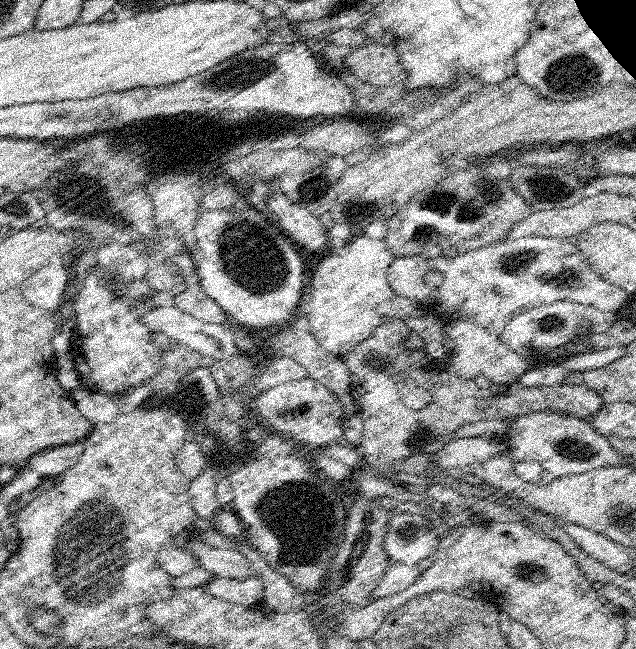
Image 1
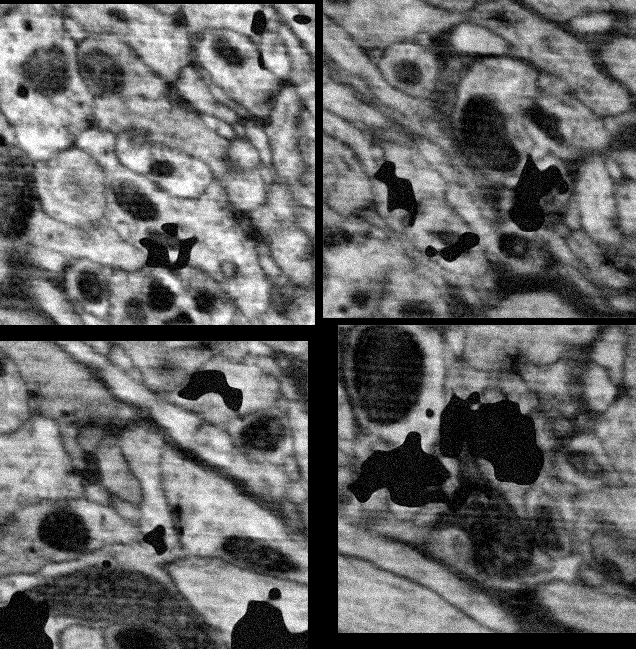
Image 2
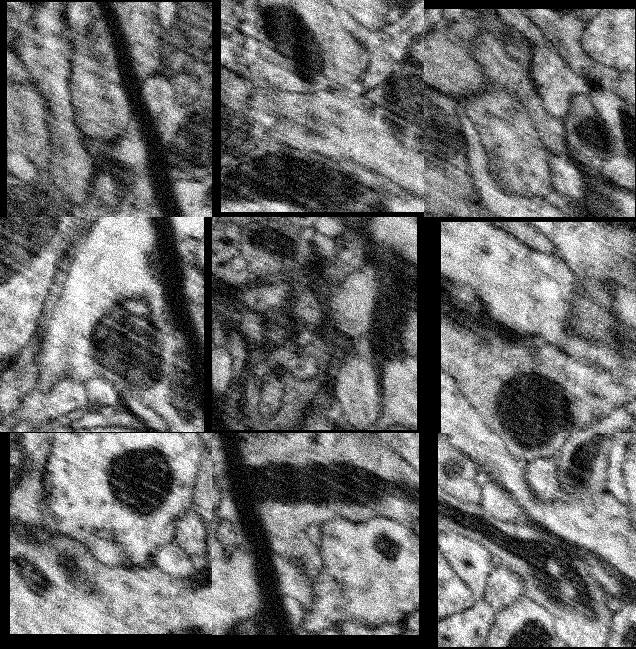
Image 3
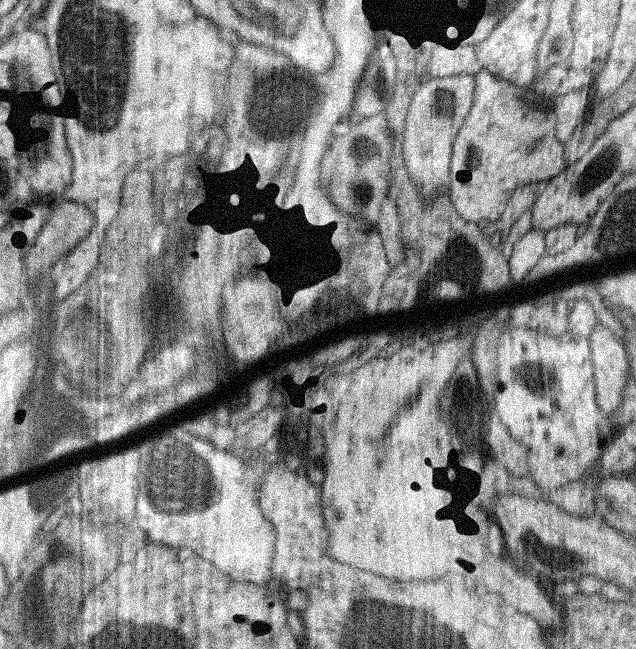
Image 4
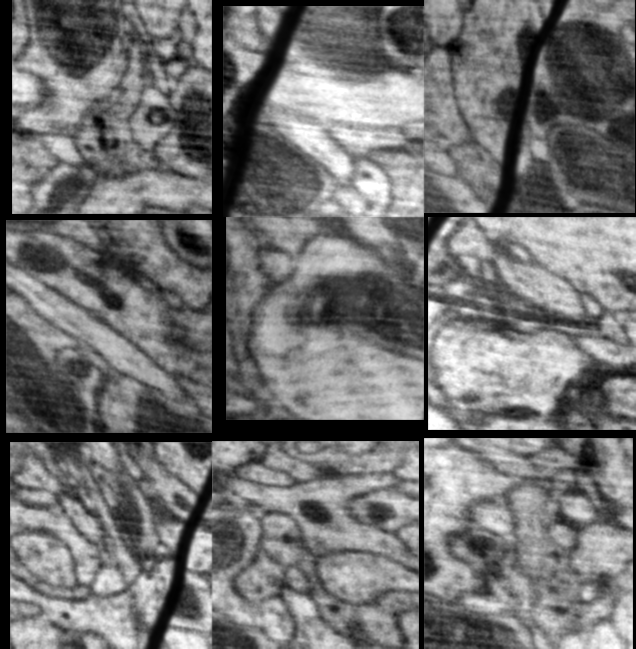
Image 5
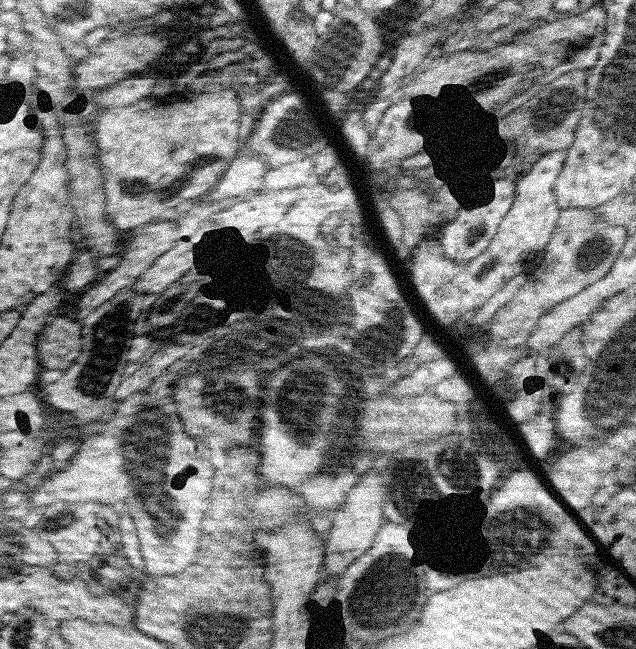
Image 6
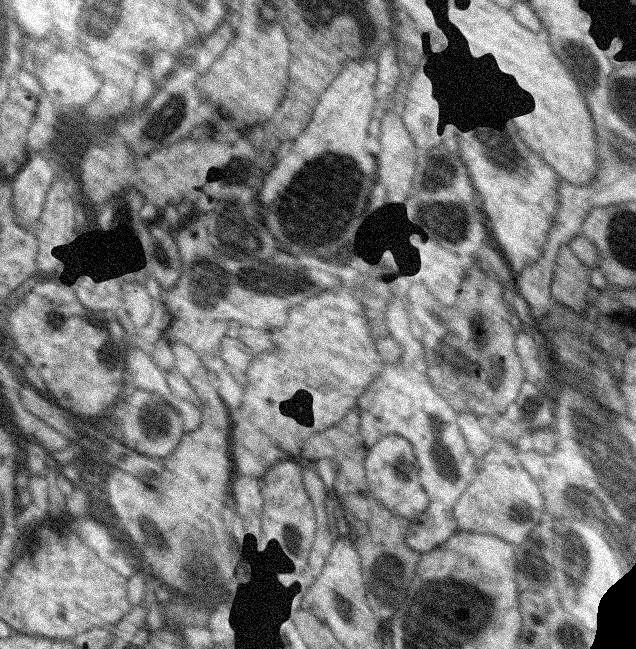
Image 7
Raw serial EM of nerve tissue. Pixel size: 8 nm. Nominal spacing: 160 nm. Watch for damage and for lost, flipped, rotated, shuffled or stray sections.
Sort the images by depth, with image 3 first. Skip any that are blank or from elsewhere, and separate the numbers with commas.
3, 4, 1, 2, 7, 6, 5

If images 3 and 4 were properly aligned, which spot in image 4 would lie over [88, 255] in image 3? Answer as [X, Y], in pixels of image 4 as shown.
[385, 562]

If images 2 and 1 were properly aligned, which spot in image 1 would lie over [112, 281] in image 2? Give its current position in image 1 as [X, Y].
[517, 197]

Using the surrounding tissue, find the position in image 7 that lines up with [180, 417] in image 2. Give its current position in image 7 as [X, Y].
[489, 281]

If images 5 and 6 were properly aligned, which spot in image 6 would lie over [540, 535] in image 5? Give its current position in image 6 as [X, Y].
[89, 317]

